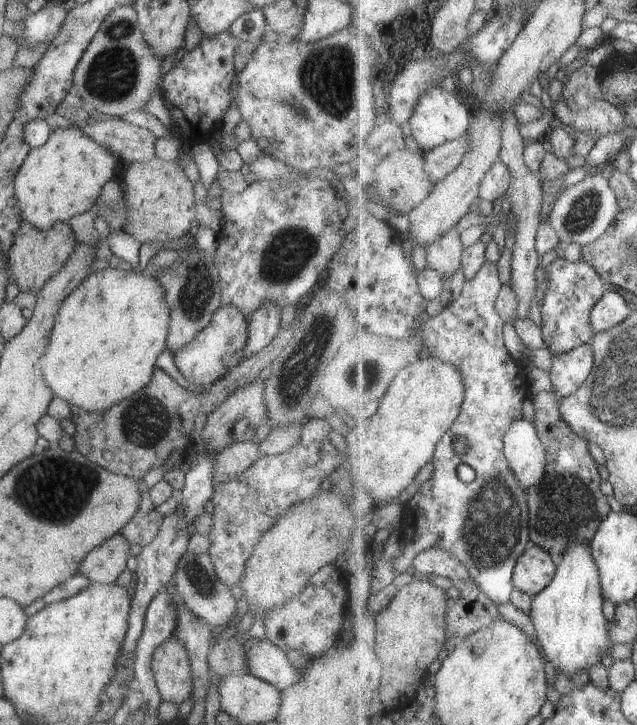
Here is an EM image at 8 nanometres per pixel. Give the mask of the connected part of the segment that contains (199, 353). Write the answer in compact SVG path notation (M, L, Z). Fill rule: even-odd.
M220 305L212 319L192 338L173 354L174 365L185 380L198 387L205 387L219 380L228 370L239 364L246 354L244 348L248 335L246 316L231 305Z

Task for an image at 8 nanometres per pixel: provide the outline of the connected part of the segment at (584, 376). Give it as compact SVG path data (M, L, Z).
M591 342L571 352L553 356L550 378L561 398L577 392L586 383L595 370L595 359Z

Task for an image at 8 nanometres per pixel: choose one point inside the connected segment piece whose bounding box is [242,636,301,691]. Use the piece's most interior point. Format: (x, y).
(263, 660)

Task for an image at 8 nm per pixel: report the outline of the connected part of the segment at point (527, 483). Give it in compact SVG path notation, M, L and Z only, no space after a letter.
M523 417L512 425L504 440L504 452L520 483L528 490L545 476L548 452L534 424Z

